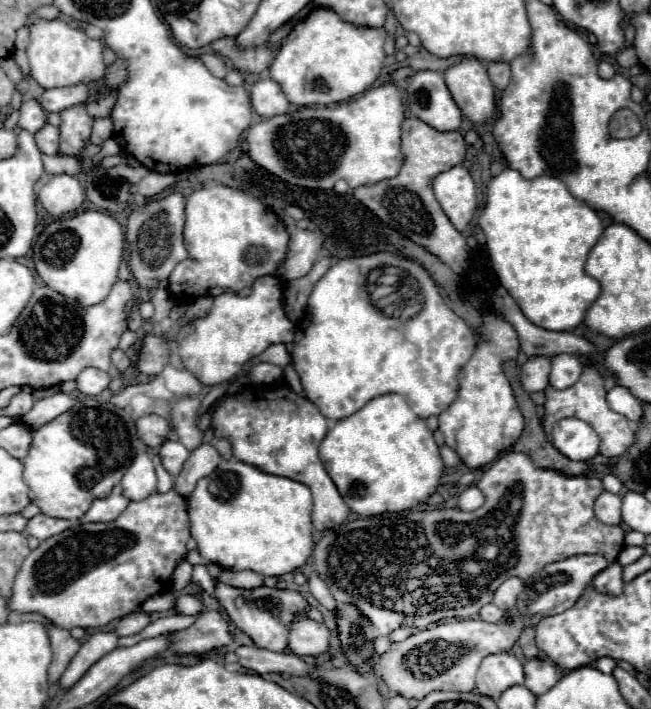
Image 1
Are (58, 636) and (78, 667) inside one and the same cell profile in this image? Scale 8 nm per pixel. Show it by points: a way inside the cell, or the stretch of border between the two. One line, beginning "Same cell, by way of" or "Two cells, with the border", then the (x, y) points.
Two cells, with the border (57, 687), (62, 674), (67, 670), (69, 663), (78, 653), (78, 650), (81, 649), (82, 642)

